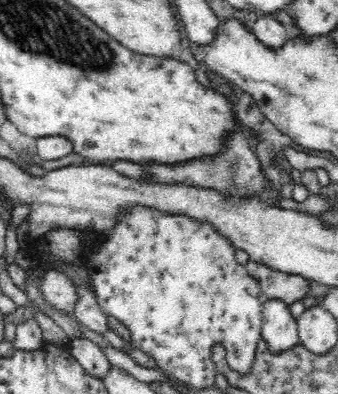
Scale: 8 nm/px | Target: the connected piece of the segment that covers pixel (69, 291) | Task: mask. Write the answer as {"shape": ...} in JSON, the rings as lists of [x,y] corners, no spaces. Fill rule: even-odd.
{"shape":[[[59,270],[45,271],[39,279],[39,293],[43,301],[53,305],[61,311],[71,312],[77,296],[72,279]]]}

